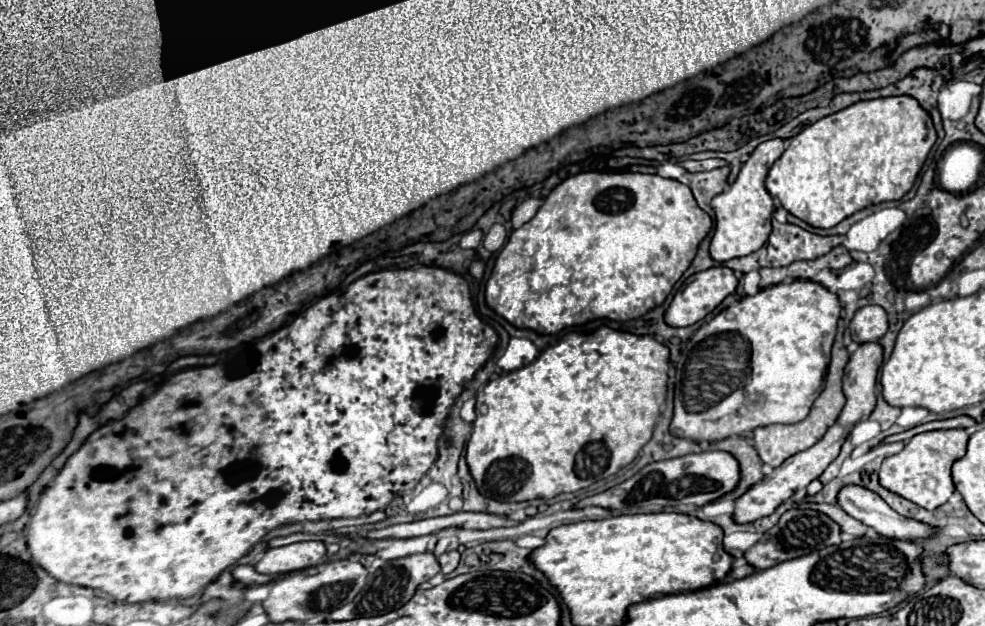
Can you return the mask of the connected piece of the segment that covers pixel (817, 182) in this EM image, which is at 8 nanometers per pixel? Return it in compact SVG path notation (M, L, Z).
M916 98L862 100L790 138L790 146L768 172L766 188L796 218L814 228L832 228L866 206L900 200L912 188L934 142L932 118Z

